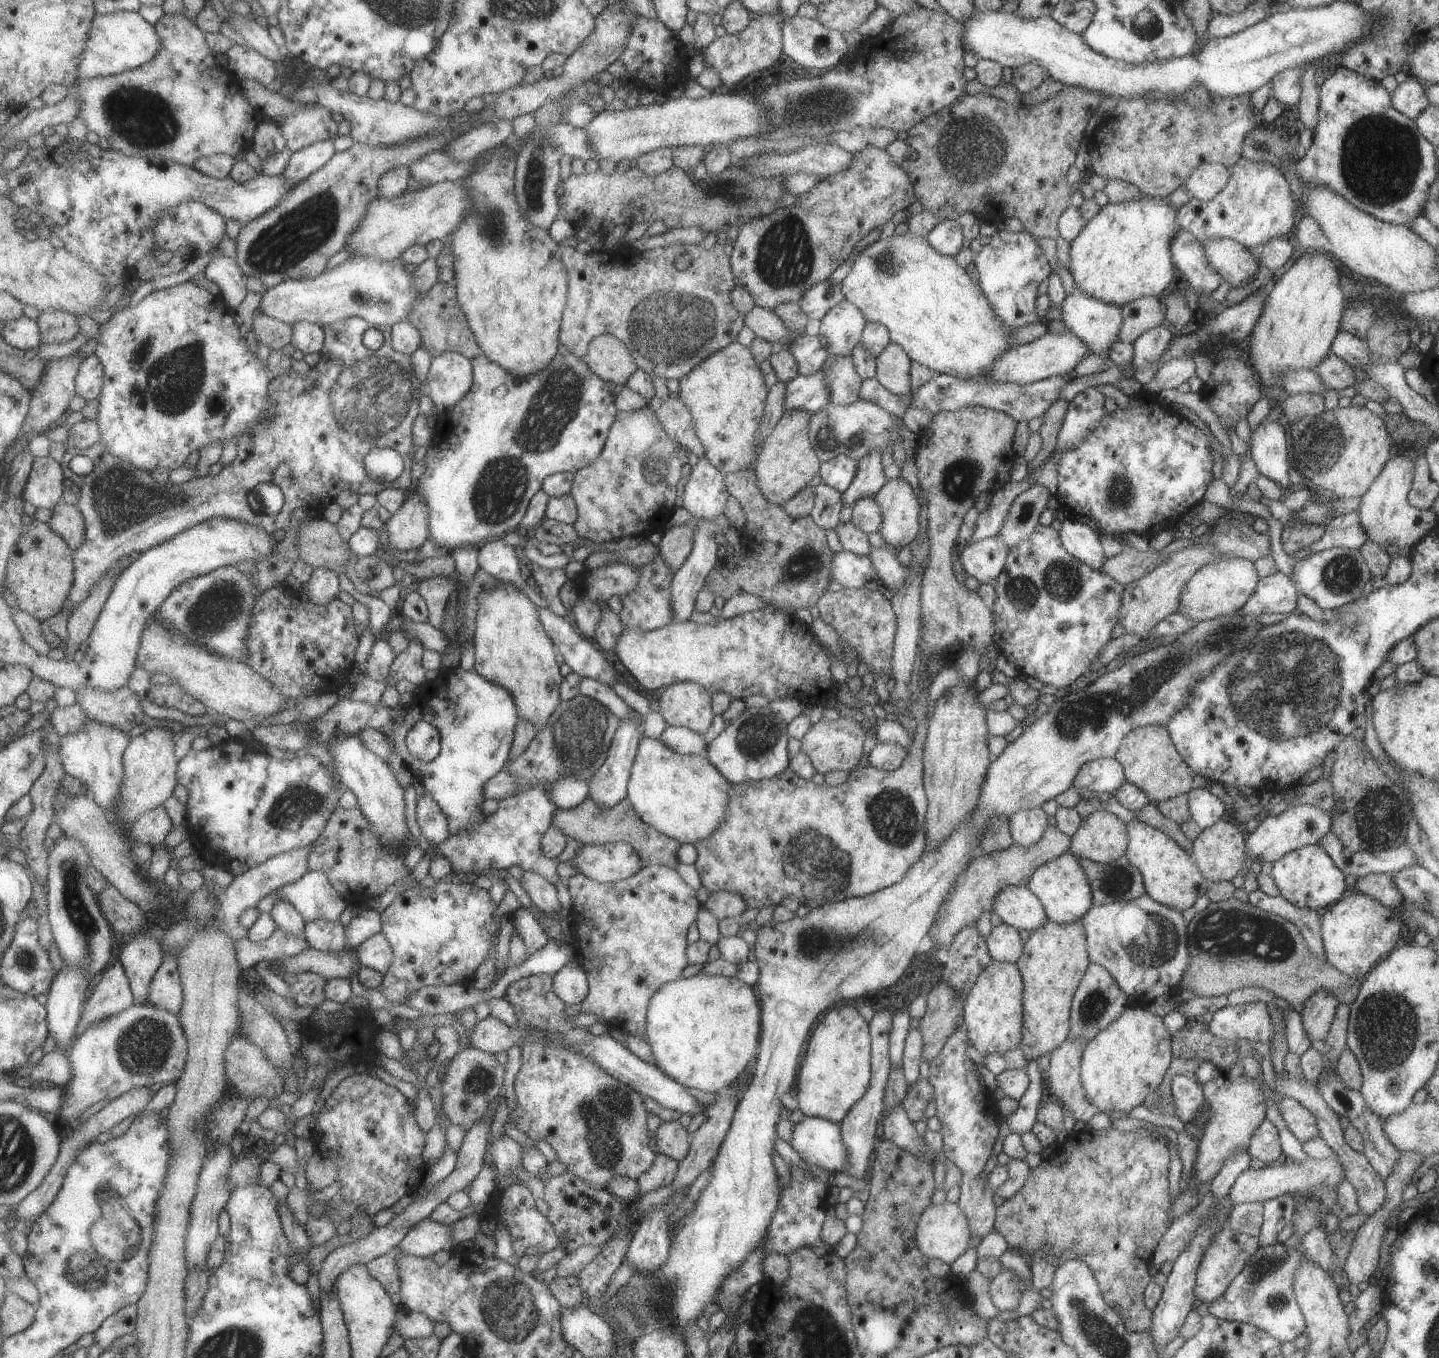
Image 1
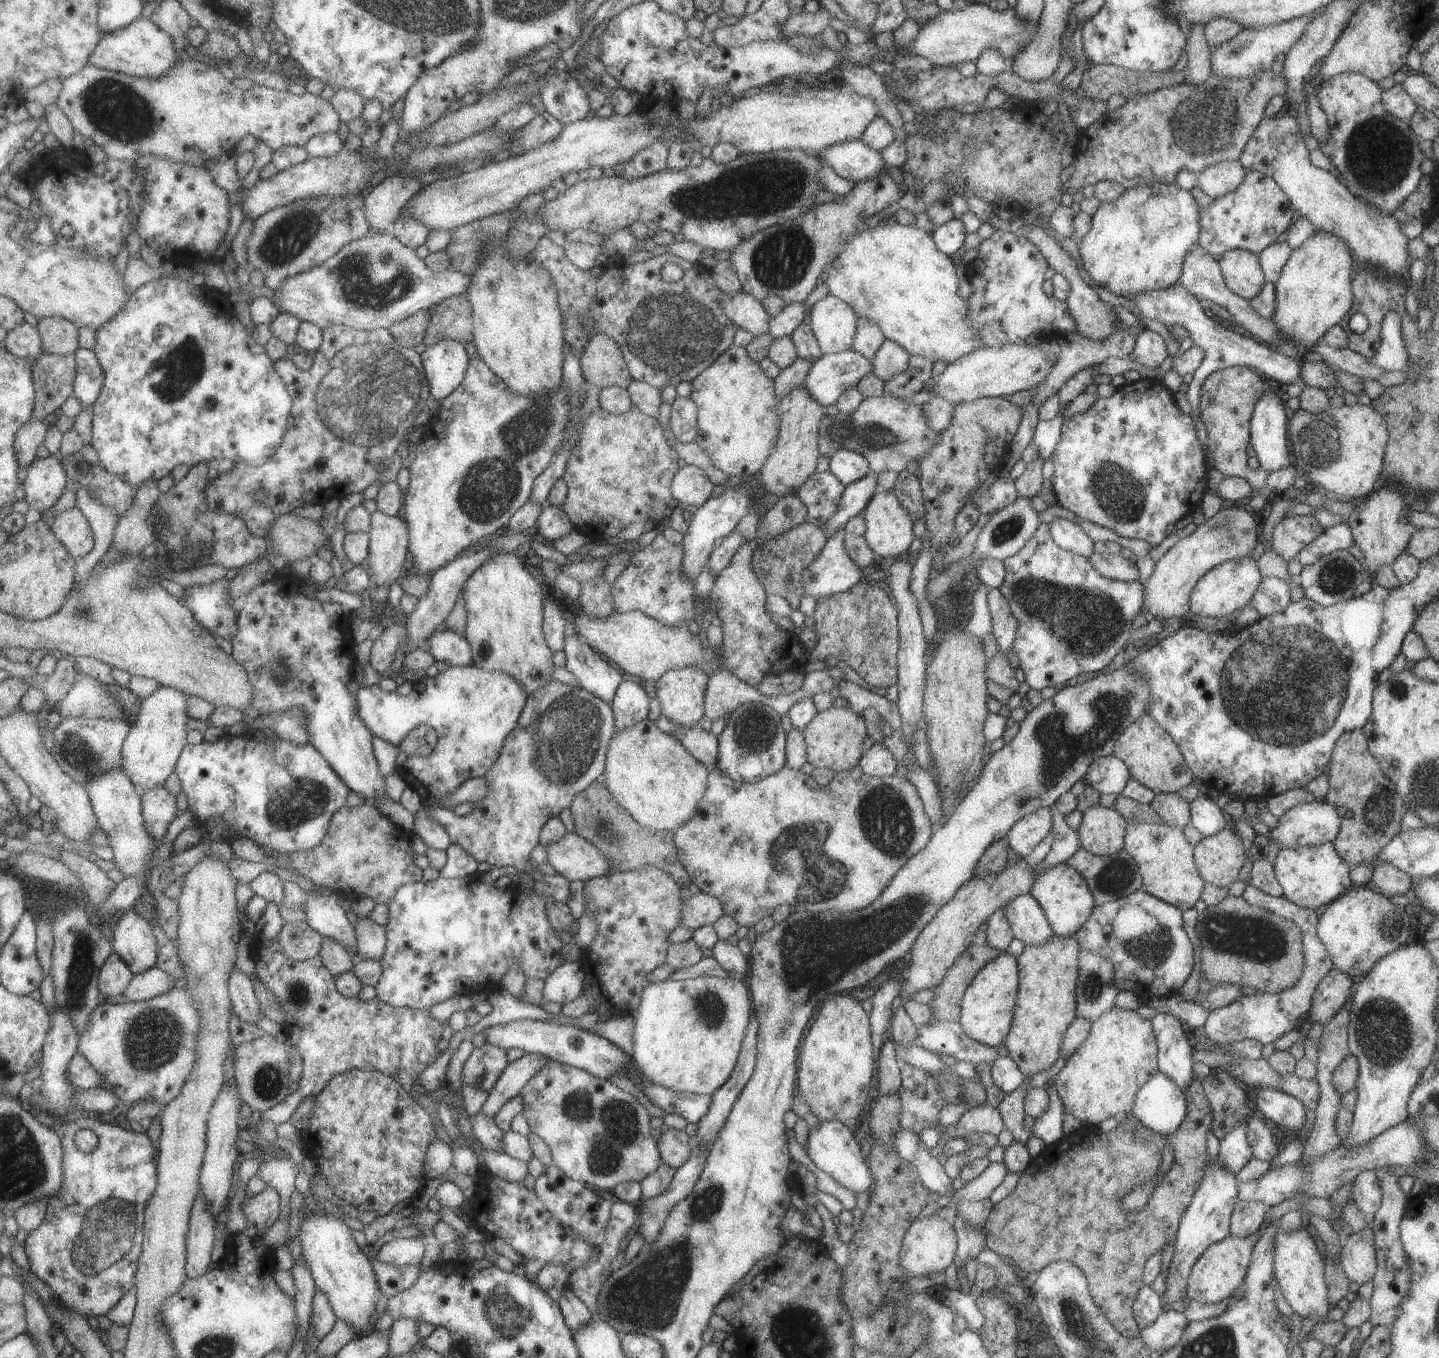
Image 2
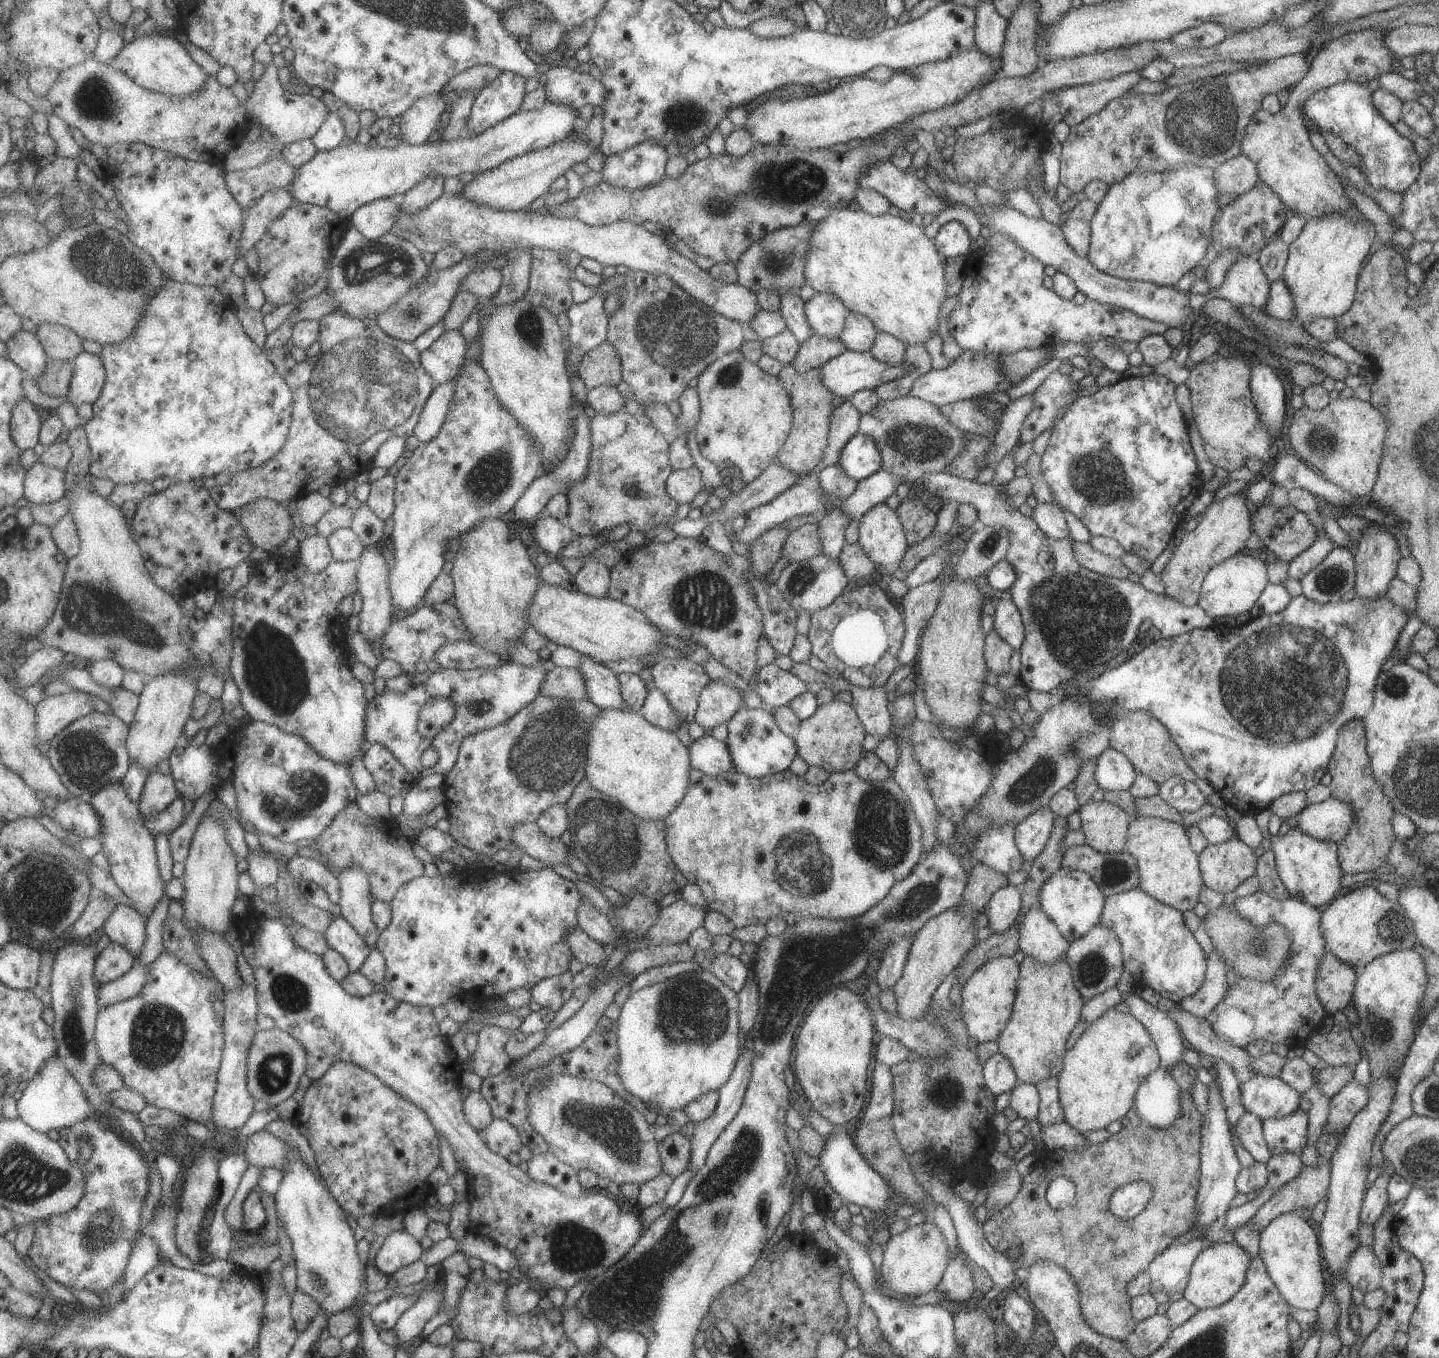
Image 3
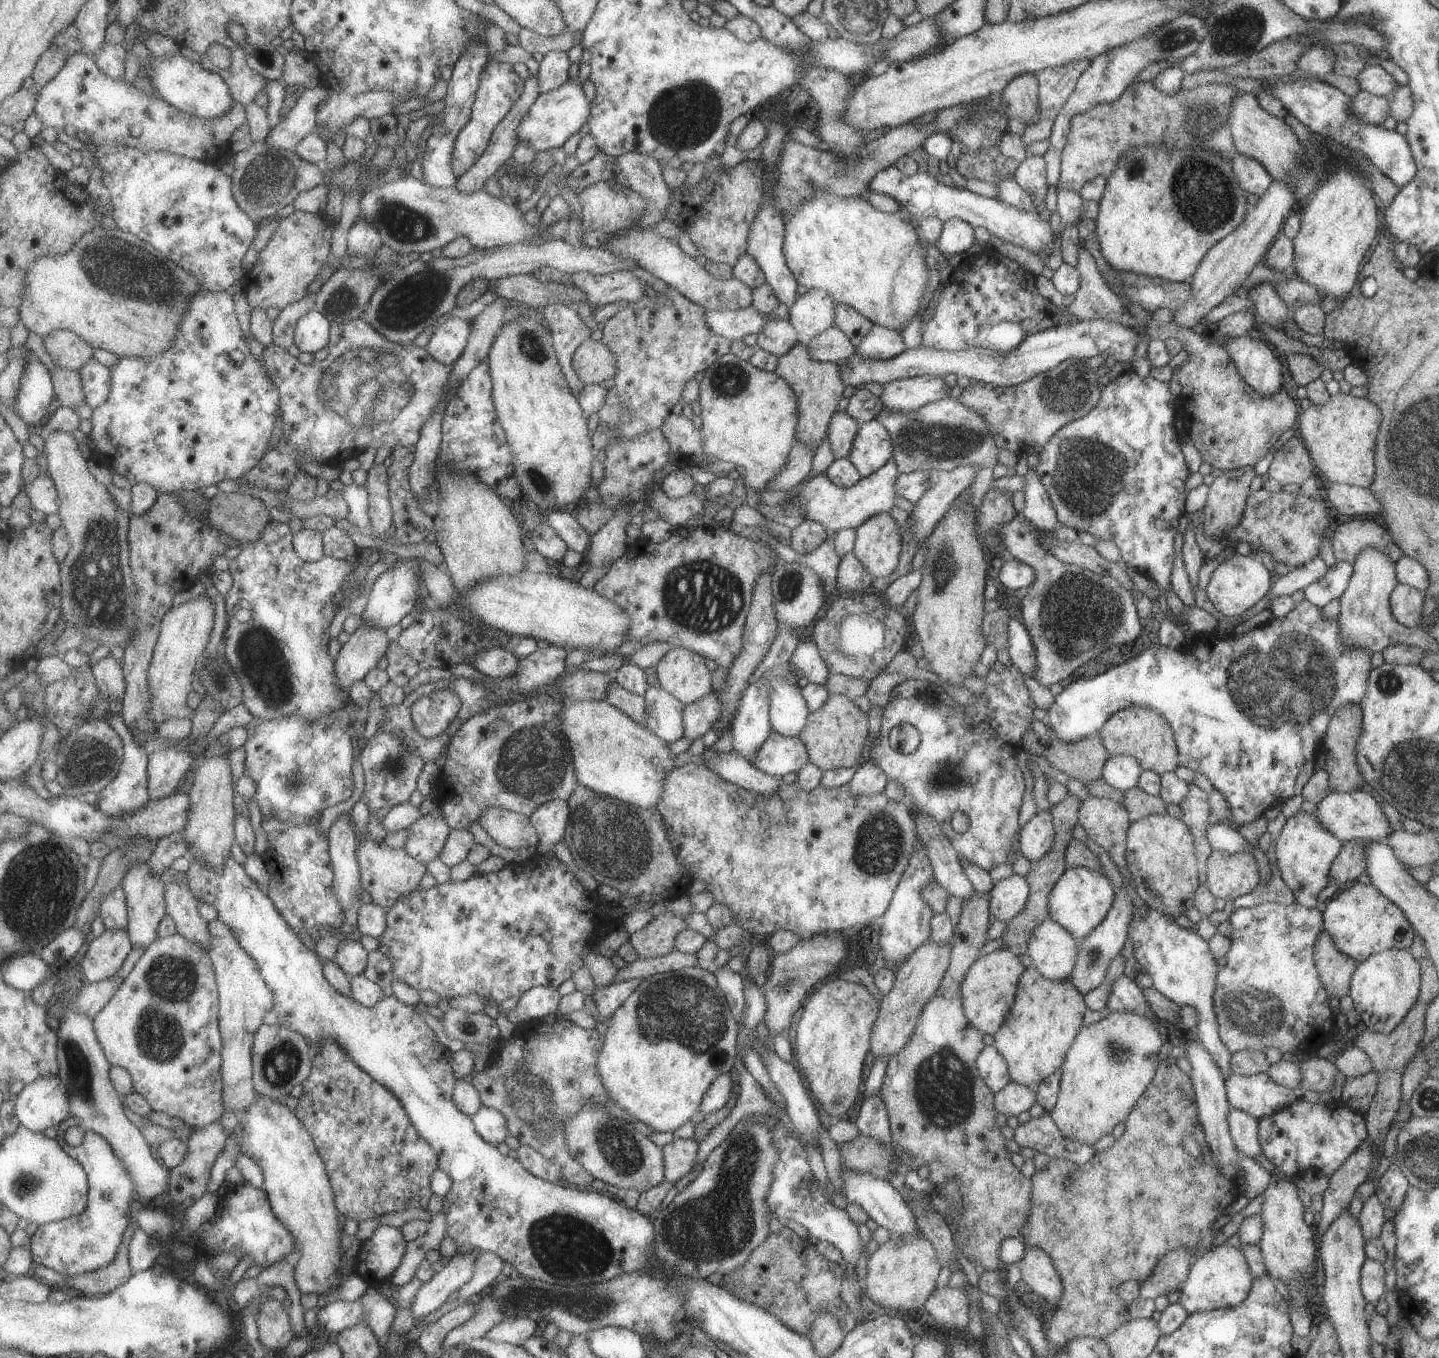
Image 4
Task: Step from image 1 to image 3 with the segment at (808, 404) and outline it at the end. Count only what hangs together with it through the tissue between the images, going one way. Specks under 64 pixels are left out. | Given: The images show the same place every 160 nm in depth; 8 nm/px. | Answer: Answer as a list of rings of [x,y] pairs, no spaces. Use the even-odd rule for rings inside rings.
[[[845,350],[839,356],[827,360],[825,364],[820,367],[821,384],[831,392],[834,396],[839,398],[849,399],[855,392],[864,389],[875,389],[877,386],[885,382],[891,382],[895,378],[899,378],[901,374],[909,372],[911,368],[915,368],[913,364],[884,364],[876,360],[868,351],[856,352]]]

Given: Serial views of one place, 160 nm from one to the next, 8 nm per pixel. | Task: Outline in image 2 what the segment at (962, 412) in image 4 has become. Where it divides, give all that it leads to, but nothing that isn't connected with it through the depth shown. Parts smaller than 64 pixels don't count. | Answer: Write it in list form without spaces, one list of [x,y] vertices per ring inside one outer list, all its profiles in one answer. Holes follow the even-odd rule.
[[[883,394],[877,398],[865,398],[847,416],[839,411],[833,416],[823,416],[817,430],[817,448],[820,456],[831,456],[839,448],[847,448],[863,454],[867,458],[870,473],[876,476],[885,470],[899,474],[906,470],[910,461],[917,462],[937,444],[939,433],[931,430],[919,404]]]

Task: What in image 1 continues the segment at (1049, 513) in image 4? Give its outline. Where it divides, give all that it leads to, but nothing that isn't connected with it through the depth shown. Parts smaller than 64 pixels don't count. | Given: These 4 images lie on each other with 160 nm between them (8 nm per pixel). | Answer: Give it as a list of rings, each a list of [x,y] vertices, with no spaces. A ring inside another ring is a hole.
[[[1065,518],[1057,532],[1062,547],[1073,558],[1102,572],[1102,564],[1107,557],[1102,551],[1100,534],[1096,530],[1073,519]]]

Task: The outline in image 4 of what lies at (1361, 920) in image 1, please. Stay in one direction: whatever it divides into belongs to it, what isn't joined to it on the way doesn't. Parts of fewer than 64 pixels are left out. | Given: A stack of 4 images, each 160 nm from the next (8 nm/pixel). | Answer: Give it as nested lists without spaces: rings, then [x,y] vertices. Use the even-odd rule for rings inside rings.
[[[1357,883],[1342,890],[1321,906],[1323,929],[1333,940],[1335,948],[1349,956],[1356,964],[1386,949],[1411,947],[1414,931],[1401,910],[1384,898],[1371,884]]]

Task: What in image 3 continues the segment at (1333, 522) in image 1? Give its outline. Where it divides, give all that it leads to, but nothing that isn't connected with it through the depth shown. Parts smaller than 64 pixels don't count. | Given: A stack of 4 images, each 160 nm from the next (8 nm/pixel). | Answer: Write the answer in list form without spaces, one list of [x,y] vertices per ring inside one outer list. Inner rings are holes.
[[[1321,532],[1306,550],[1303,550],[1299,556],[1295,556],[1295,559],[1289,562],[1286,579],[1301,580],[1307,572],[1315,568],[1329,554],[1334,548],[1333,546],[1334,543],[1327,534]]]

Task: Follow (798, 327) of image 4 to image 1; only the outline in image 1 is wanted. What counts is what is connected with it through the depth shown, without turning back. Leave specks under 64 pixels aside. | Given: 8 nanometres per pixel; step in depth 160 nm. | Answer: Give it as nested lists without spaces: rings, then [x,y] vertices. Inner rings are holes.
[[[845,300],[830,308],[815,324],[815,333],[829,355],[851,355],[866,323],[863,313]]]

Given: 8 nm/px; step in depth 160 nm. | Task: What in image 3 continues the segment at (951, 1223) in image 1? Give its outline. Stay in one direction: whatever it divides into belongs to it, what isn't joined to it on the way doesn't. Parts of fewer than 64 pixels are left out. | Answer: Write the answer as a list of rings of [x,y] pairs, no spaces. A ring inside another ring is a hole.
[[[931,1220],[916,1226],[906,1227],[903,1232],[891,1236],[883,1248],[879,1266],[879,1283],[893,1296],[921,1296],[933,1291],[941,1280],[948,1264],[945,1238]],[[901,1294],[901,1295],[896,1295]]]

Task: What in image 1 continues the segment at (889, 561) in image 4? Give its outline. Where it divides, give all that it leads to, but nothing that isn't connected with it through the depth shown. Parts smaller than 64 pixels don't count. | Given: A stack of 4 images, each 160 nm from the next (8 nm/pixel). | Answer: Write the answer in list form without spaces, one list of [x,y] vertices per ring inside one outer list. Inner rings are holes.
[[[900,476],[887,479],[873,495],[882,512],[878,530],[885,545],[895,552],[907,546],[919,532],[919,502],[913,488]]]

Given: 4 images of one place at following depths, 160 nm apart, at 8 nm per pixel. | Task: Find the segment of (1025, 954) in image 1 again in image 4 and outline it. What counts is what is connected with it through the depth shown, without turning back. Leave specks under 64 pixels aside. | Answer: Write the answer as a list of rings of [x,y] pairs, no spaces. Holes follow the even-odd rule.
[[[1032,966],[1024,970],[1017,982],[1015,999],[1007,1019],[992,1035],[993,1047],[1005,1060],[1010,1082],[1034,1088],[1041,1080],[1061,1069],[1067,1050],[1073,1044],[1075,1036],[1082,1026],[1083,1014],[1086,1010],[1083,995],[1071,985],[1070,980],[1045,980]]]

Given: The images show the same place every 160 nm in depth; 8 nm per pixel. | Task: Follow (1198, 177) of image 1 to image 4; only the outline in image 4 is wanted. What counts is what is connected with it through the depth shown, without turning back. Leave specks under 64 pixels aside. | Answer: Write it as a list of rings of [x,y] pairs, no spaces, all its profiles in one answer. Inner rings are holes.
[[[1234,154],[1231,158],[1231,169],[1239,187],[1248,194],[1260,197],[1271,185],[1271,176],[1257,160]]]

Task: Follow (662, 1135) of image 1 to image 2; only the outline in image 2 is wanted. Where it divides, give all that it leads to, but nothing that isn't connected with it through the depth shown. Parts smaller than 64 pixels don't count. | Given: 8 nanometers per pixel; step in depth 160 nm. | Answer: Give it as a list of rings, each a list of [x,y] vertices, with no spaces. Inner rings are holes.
[[[665,1130],[656,1142],[661,1163],[671,1166],[674,1170],[679,1168],[689,1158],[690,1146],[688,1143],[688,1130]]]

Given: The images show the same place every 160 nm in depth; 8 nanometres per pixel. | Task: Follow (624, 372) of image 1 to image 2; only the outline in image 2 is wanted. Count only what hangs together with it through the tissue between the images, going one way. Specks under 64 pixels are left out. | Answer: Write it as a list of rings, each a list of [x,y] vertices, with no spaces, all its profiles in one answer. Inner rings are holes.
[[[595,333],[586,342],[579,363],[584,380],[601,390],[611,386],[627,389],[633,381],[621,349],[605,334]]]

